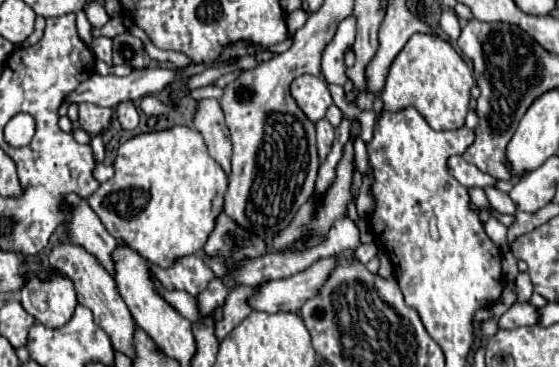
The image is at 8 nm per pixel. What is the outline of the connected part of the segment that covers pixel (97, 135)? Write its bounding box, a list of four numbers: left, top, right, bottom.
[78,104,112,162]

